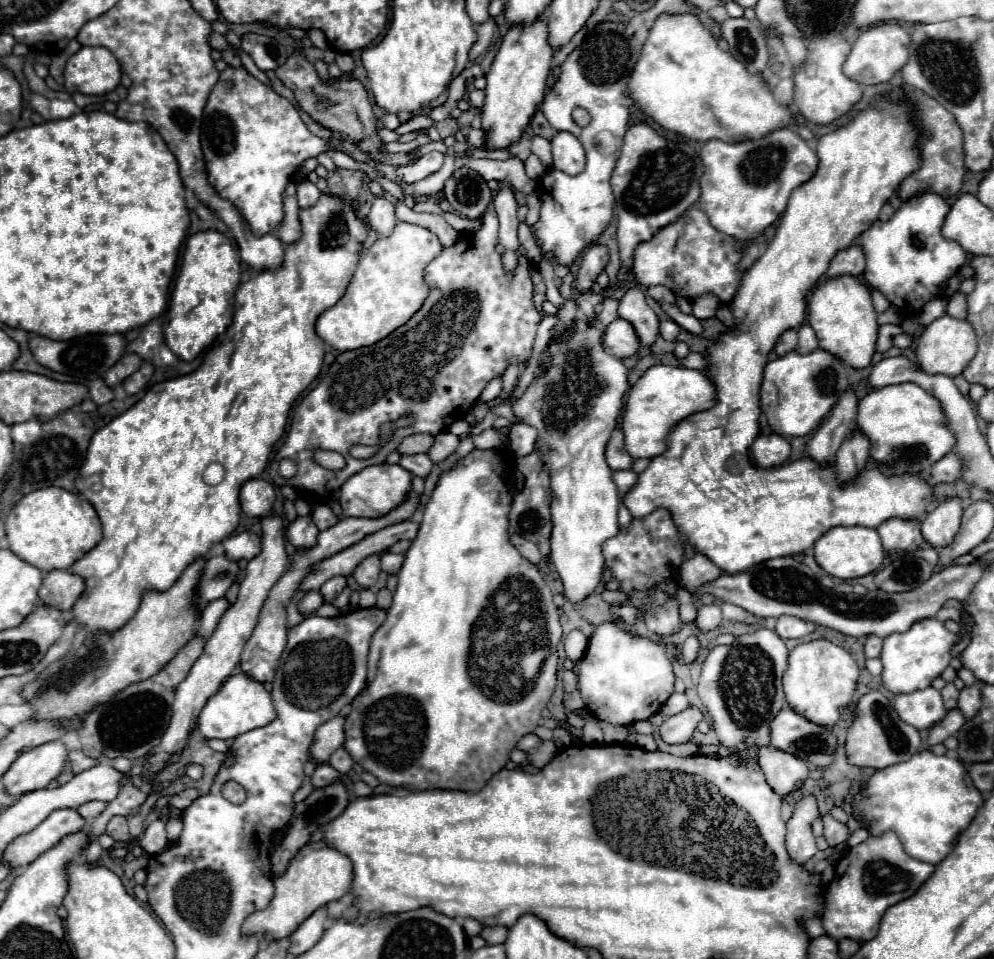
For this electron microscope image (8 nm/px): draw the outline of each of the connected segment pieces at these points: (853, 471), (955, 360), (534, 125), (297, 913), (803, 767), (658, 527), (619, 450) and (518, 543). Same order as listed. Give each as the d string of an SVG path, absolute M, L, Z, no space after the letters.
M852 430L850 436L842 442L840 450L836 452L836 470L842 482L850 482L856 474L860 474L870 458L868 454L870 440L860 430Z
M948 314L936 318L926 326L926 332L916 340L916 358L918 366L928 374L946 374L956 376L968 366L972 356L976 354L976 334L968 320L956 320Z
M536 112L536 114L534 114L534 118L532 118L532 122L530 122L530 128L534 130L536 136L542 136L542 138L546 138L546 140L552 140L552 136L556 134L556 130L548 124L548 120L544 118L542 112Z
M324 840L320 842L310 842L308 846L304 846L294 860L290 862L288 870L274 878L274 888L276 894L270 902L270 906L262 912L254 912L246 924L244 924L244 932L262 932L268 940L278 940L278 938L286 938L290 936L296 926L308 918L314 910L318 910L320 906L342 898L352 886L354 880L354 872L352 872L352 862L346 854L338 852L336 848L328 846Z
M774 746L760 748L758 762L766 774L768 784L780 796L788 796L790 792L798 790L798 784L808 778L808 764L804 764L804 760L792 756L790 752L780 752Z
M658 508L644 518L634 518L626 532L616 534L614 538L602 544L606 568L612 574L612 580L620 584L620 592L668 592L666 582L674 580L684 562L684 542L680 532L674 526L674 520L668 510Z
M618 428L612 432L612 438L610 438L608 446L606 446L606 460L608 460L608 466L612 470L632 468L634 458L628 456L628 452L624 448L624 436L622 436L622 432Z
M512 534L512 542L526 560L530 560L532 564L540 562L540 550L536 548L536 544L532 544L530 540L524 540L520 534Z

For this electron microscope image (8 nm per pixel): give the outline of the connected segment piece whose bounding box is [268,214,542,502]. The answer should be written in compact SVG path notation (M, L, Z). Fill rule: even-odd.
M484 214L482 226L474 232L460 232L456 244L442 250L440 256L436 256L426 266L426 282L430 284L430 294L424 300L422 308L400 328L396 328L390 336L384 340L358 350L348 350L336 356L334 364L328 368L328 372L318 380L318 386L308 392L300 404L294 410L290 432L282 444L282 448L276 452L274 460L268 466L268 474L274 484L284 486L290 484L298 488L304 496L316 498L318 502L326 502L328 496L334 492L334 488L340 488L352 474L360 472L366 466L382 464L386 456L398 448L400 440L410 434L426 432L436 436L446 426L450 426L456 420L462 420L472 406L476 404L480 392L486 388L486 384L492 378L498 378L506 372L510 364L522 364L530 360L536 328L542 320L540 312L534 308L532 302L532 276L530 276L530 260L526 254L520 254L520 264L516 264L516 272L508 276L502 268L500 254L494 250L498 244L498 216L496 214ZM406 412L412 412L416 416L416 424L410 428L396 428L392 438L370 458L356 460L350 456L350 448L356 444L364 446L378 446L380 444L380 428L386 422L394 422ZM316 448L322 450L334 450L340 452L346 458L346 466L342 470L326 470L318 466L312 460L312 452ZM282 458L290 458L296 462L298 472L294 478L286 480L278 474L278 464Z

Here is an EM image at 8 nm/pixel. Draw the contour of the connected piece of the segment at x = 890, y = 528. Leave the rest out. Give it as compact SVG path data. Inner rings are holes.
M892 518L878 526L878 534L884 546L884 552L898 554L898 552L914 552L918 546L924 544L920 534L918 520L900 520Z

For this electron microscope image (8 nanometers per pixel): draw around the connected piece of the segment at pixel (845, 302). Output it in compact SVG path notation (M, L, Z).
M836 276L820 282L808 300L808 324L814 328L820 348L836 354L852 368L866 368L876 350L876 310L870 290L854 276Z

